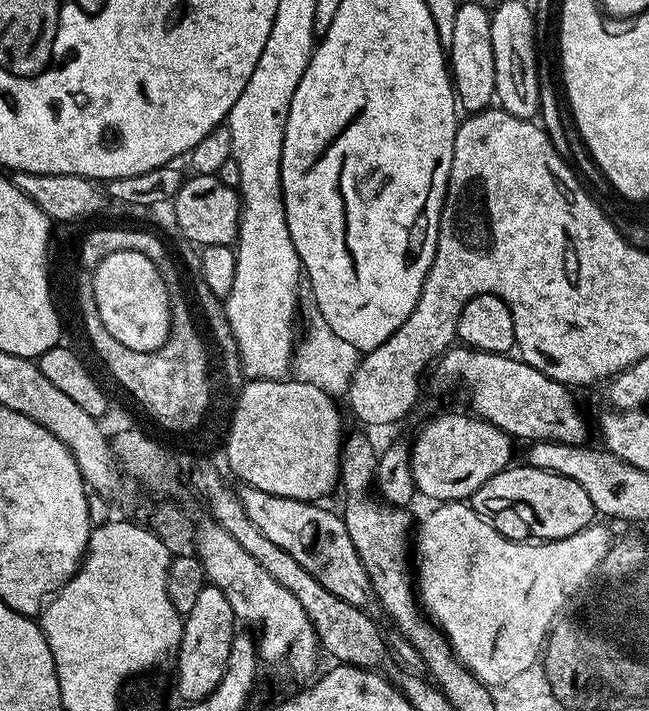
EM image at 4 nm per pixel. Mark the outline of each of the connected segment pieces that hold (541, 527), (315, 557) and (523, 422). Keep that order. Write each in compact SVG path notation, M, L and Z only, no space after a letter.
M509 466L494 474L470 498L477 512L504 512L507 508L516 508L516 512L532 527L533 537L541 541L564 540L567 536L578 534L578 530L587 528L597 519L598 513L590 502L590 494L570 478L546 470L527 466Z
M241 485L236 493L250 522L254 522L270 542L277 543L279 549L293 555L298 564L325 586L326 590L339 600L350 602L355 608L370 612L379 609L379 601L368 572L358 558L343 517L337 511L334 513L311 501L266 494L248 485Z
M453 346L435 361L430 380L436 388L460 387L473 413L488 420L517 441L553 440L563 444L582 444L589 438L584 412L572 397L573 389L534 370L534 366L512 354L479 352L477 348Z

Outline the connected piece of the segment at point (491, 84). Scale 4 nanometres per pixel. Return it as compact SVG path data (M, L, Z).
M462 2L458 18L454 18L454 38L446 45L446 59L450 65L452 86L461 109L465 113L483 112L496 100L494 47L491 41L492 18L489 9L480 4Z

